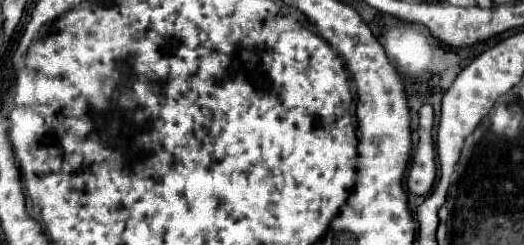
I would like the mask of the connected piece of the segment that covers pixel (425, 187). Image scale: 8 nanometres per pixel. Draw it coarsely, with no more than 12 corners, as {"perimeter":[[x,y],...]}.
{"perimeter":[[432,105],[420,109],[420,139],[406,177],[426,195],[436,179]]}

